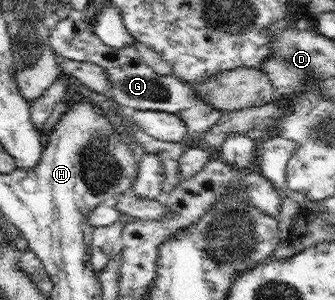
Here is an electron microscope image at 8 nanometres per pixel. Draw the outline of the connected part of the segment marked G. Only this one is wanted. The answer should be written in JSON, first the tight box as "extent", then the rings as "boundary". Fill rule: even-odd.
{"extent":[49,19,222,148],"boundary":[[[63,19],[53,28],[49,37],[49,44],[58,57],[68,58],[76,61],[94,63],[103,67],[111,83],[111,94],[113,101],[122,107],[131,109],[150,109],[154,111],[166,111],[178,115],[186,123],[188,138],[186,147],[206,148],[202,142],[206,131],[218,122],[222,112],[215,110],[209,103],[199,98],[184,80],[177,75],[160,75],[155,72],[139,54],[135,46],[116,49],[107,46],[94,32],[93,26],[84,19]]]}

